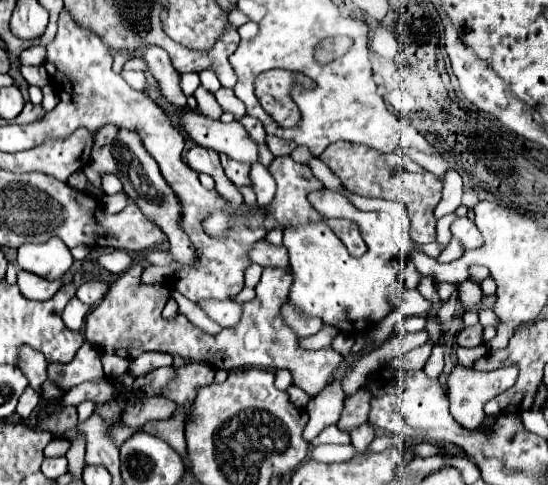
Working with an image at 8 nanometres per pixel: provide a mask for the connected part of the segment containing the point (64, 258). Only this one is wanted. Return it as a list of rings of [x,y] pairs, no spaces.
[[[51,237],[41,245],[21,245],[17,261],[21,269],[55,281],[61,279],[65,271],[69,271],[73,265],[73,255],[69,247],[59,241],[59,237]]]

